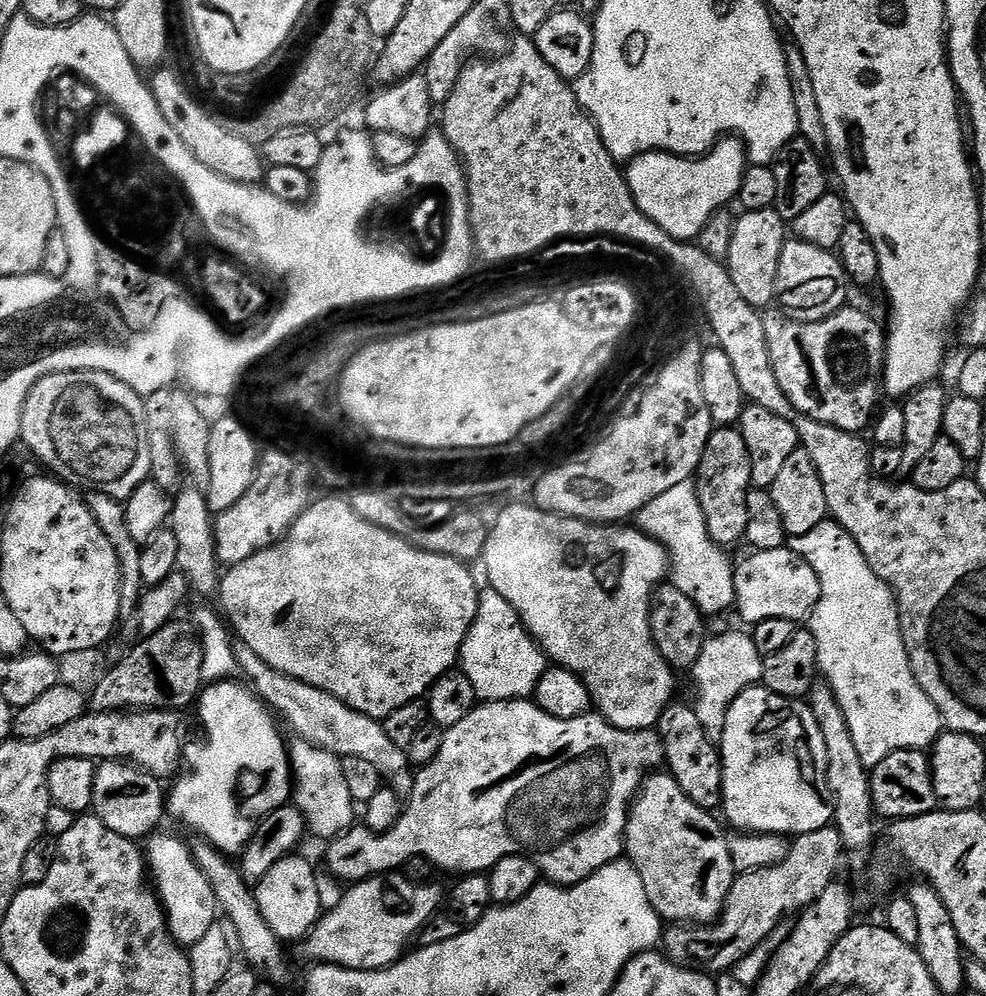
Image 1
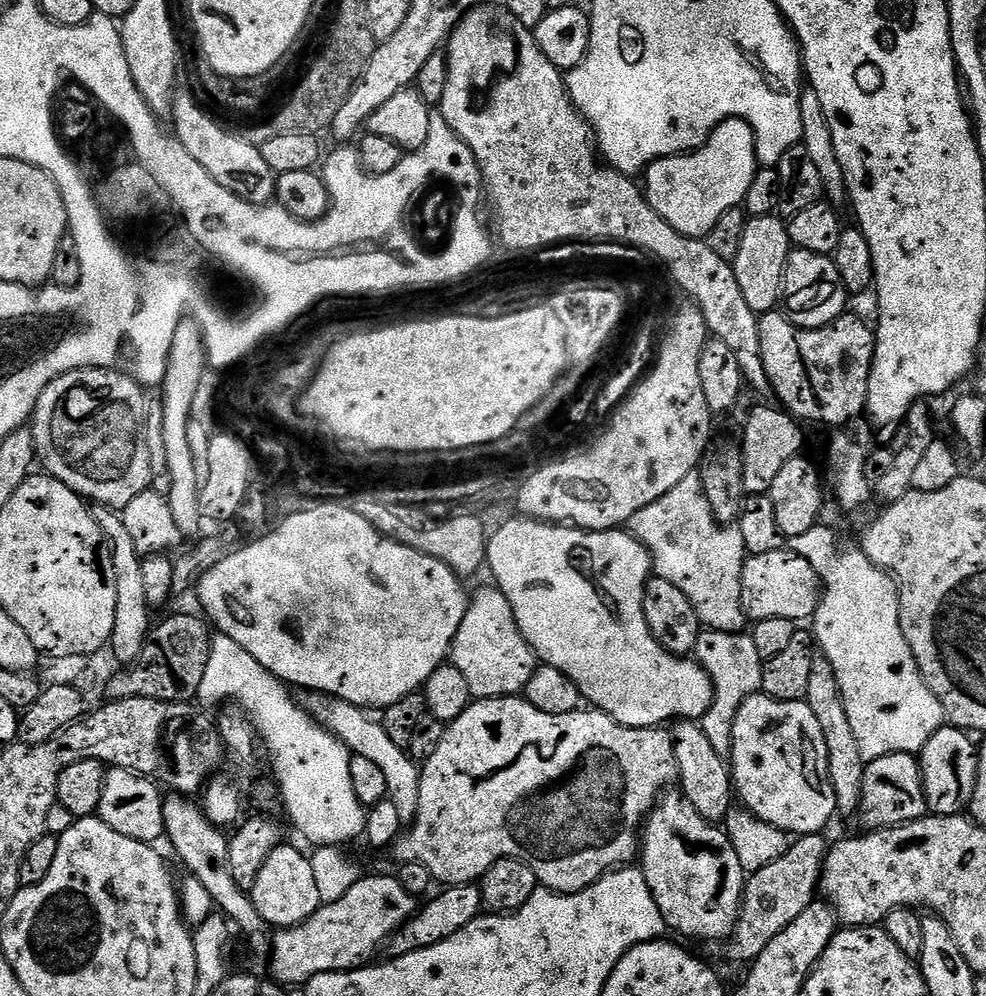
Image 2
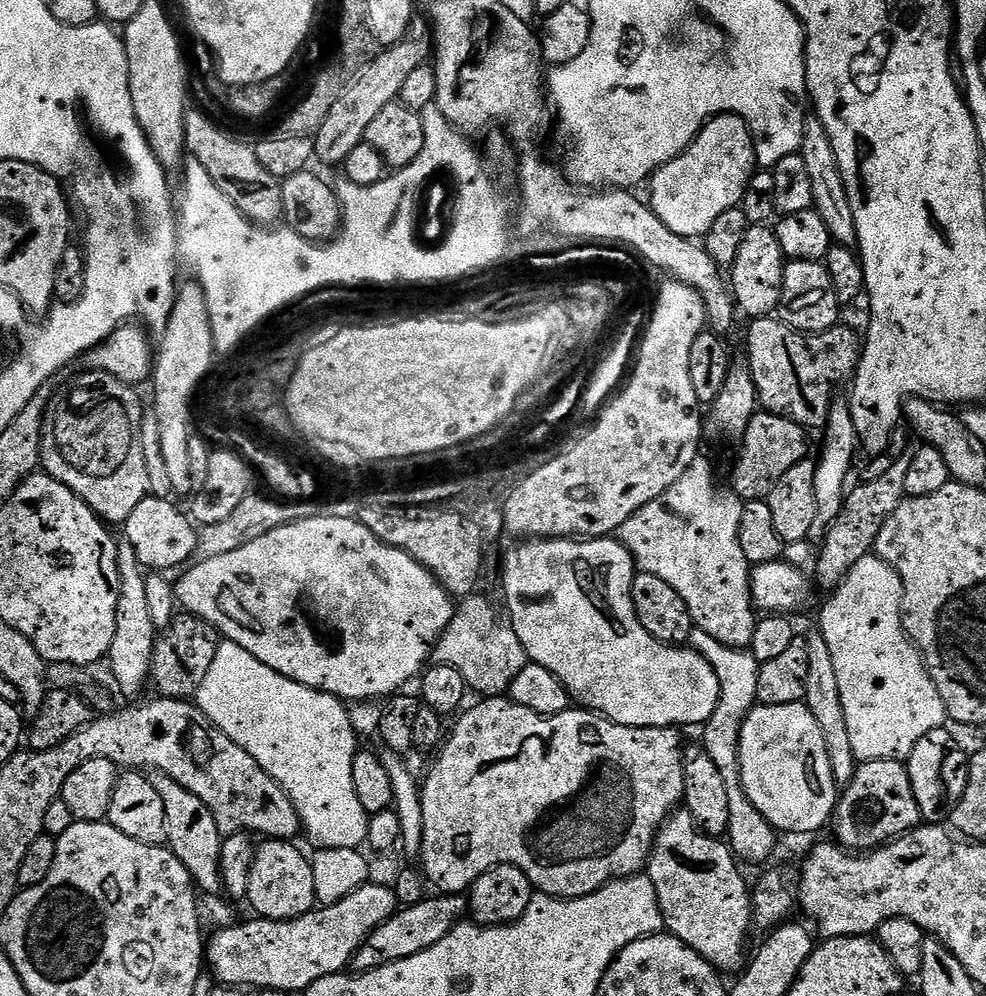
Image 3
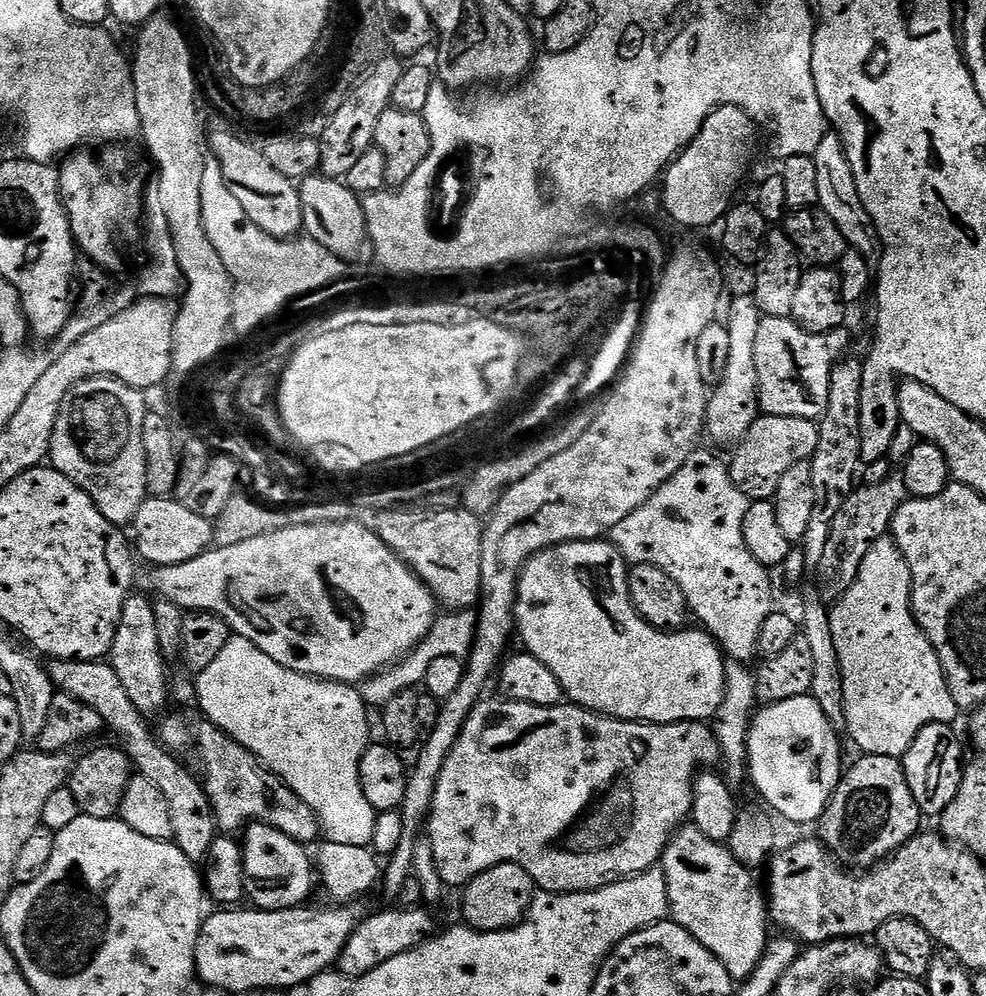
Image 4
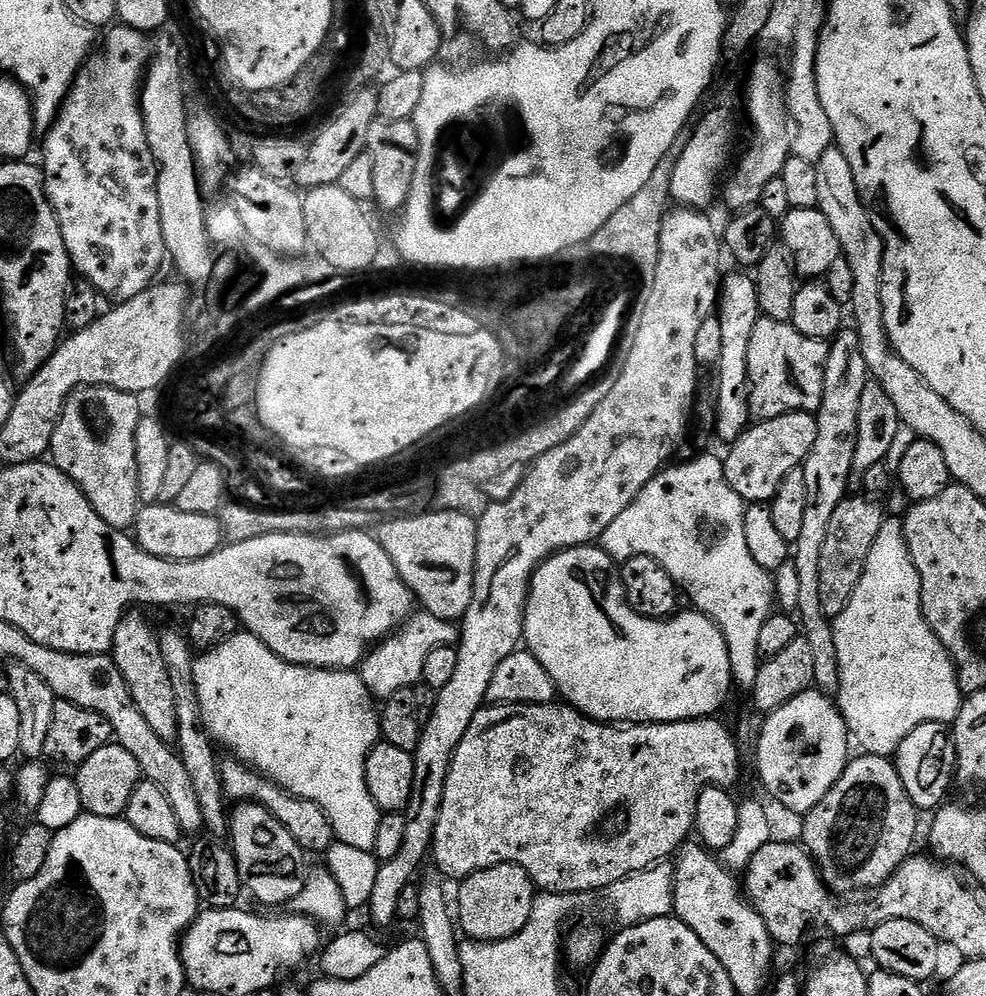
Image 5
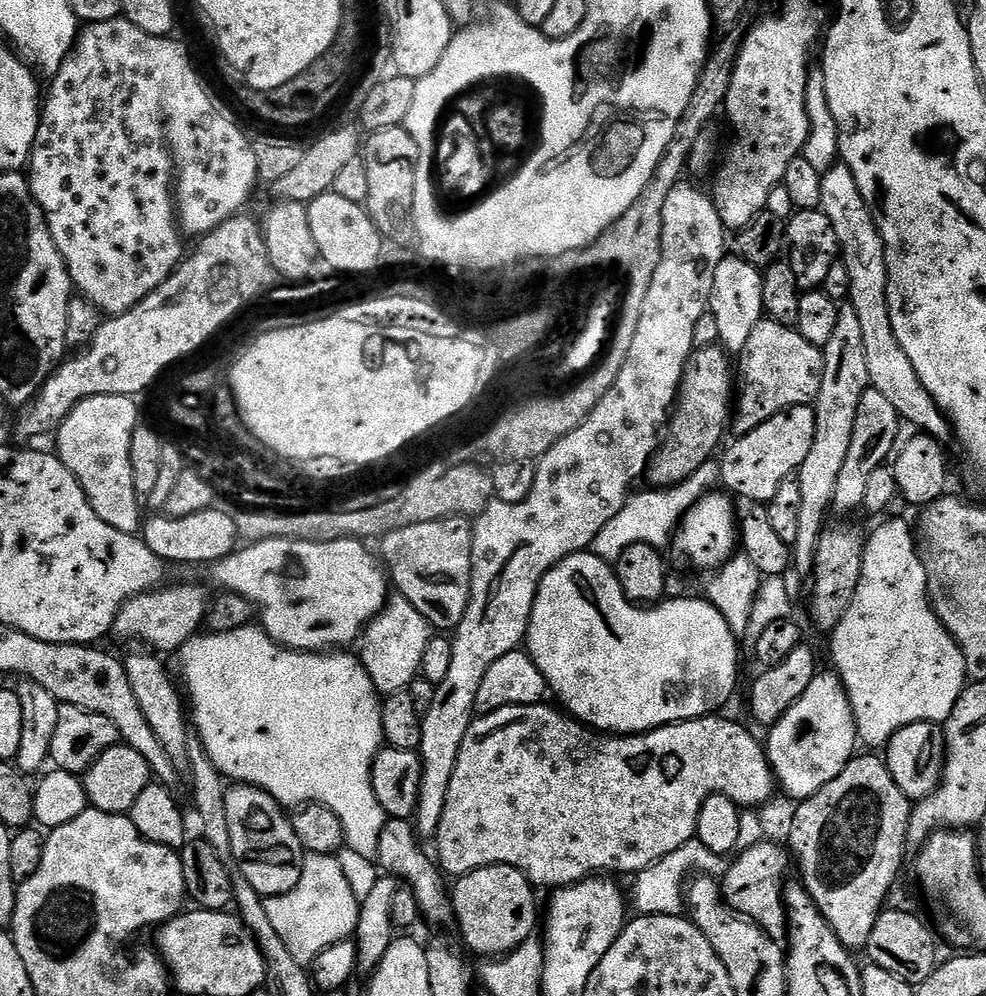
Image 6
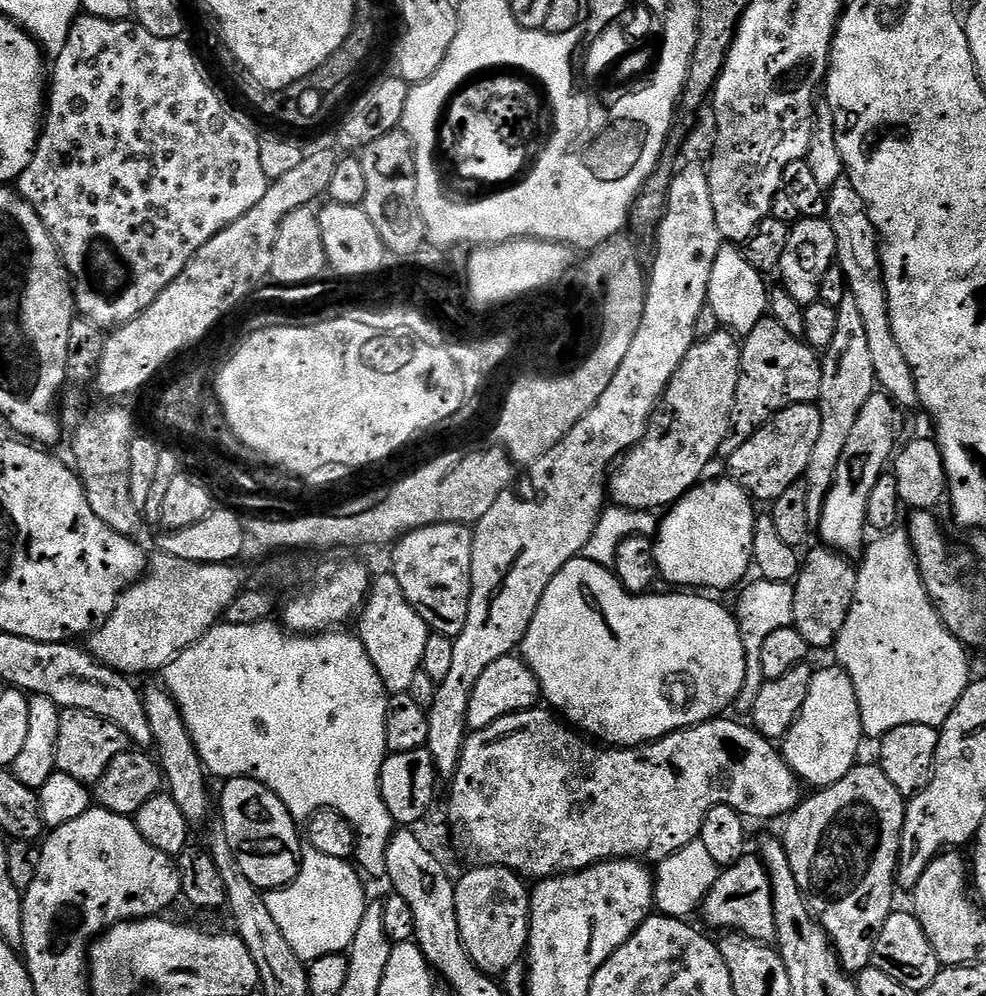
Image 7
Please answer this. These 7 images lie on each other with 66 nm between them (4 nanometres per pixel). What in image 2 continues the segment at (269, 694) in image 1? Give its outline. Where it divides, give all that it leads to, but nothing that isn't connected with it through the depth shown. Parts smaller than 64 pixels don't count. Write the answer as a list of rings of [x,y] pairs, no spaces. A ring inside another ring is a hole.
[[[309,693],[304,701],[305,711],[312,715],[317,723],[335,734],[347,746],[349,752],[377,763],[386,779],[386,799],[397,809],[398,818],[405,826],[411,825],[416,819],[418,797],[421,789],[420,768],[405,749],[395,745],[389,737],[381,721],[368,718],[363,709],[354,707],[345,700],[337,700],[324,693]]]

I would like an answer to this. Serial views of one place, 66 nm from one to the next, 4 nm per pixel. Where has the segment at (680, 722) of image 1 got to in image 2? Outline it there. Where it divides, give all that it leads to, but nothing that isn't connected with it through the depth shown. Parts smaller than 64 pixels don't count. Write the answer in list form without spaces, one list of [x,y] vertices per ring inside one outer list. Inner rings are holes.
[[[681,720],[673,723],[670,728],[672,746],[676,755],[676,771],[678,773],[679,791],[709,822],[723,822],[728,812],[734,807],[734,785],[729,765],[725,757],[710,746],[710,741],[695,720]]]

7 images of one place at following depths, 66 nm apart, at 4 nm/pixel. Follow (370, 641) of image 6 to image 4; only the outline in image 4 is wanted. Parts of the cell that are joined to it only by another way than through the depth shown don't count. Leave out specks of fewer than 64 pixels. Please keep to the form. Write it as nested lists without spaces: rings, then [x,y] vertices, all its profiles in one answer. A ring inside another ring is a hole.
[[[452,610],[444,615],[433,622],[427,638],[409,656],[405,656],[397,664],[393,664],[391,668],[385,668],[383,672],[376,673],[375,676],[359,685],[360,697],[369,709],[379,710],[386,706],[386,702],[391,702],[394,699],[394,694],[419,689],[426,678],[426,669],[438,658],[449,656],[464,660],[472,651],[472,644],[476,640],[477,613],[472,610]]]

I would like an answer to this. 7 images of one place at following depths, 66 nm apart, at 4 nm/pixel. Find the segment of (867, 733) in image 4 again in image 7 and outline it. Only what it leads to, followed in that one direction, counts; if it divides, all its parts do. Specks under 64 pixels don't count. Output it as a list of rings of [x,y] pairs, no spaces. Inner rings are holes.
[[[897,526],[890,532],[879,533],[875,538],[877,540],[873,544],[871,541],[863,549],[864,561],[858,564],[854,603],[850,606],[850,614],[846,614],[846,626],[842,626],[842,634],[838,634],[834,645],[835,663],[854,682],[865,737],[879,738],[894,730],[894,726],[911,724],[939,730],[968,688],[970,656],[967,656],[969,653],[965,645],[942,622],[932,603],[922,582],[907,531]]]

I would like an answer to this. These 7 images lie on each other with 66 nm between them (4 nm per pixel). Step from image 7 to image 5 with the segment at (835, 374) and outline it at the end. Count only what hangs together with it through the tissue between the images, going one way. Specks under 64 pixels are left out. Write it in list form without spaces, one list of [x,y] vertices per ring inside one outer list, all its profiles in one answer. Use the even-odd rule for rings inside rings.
[[[845,326],[831,341],[826,358],[826,374],[822,390],[822,406],[815,412],[818,422],[818,438],[814,438],[814,450],[804,459],[803,470],[806,478],[806,519],[802,531],[794,545],[794,564],[796,560],[796,608],[800,611],[798,624],[806,642],[814,654],[814,685],[825,694],[836,694],[840,690],[840,671],[838,670],[838,649],[834,646],[834,630],[832,620],[822,610],[822,590],[820,589],[819,564],[822,562],[822,546],[826,543],[826,530],[830,530],[830,518],[834,510],[849,495],[848,483],[854,479],[854,452],[858,445],[859,407],[862,401],[862,390],[870,381],[870,373],[866,366],[866,358],[862,358],[862,346],[858,342],[855,327]]]

